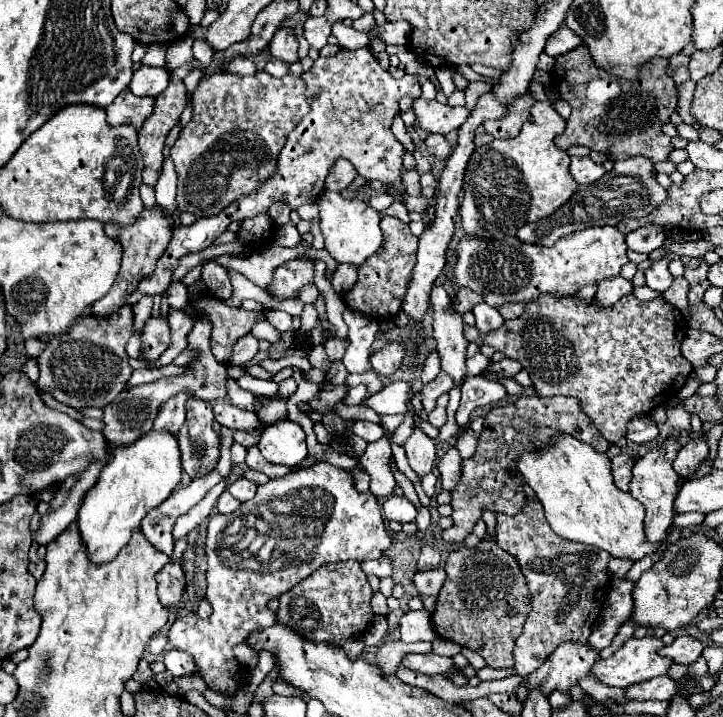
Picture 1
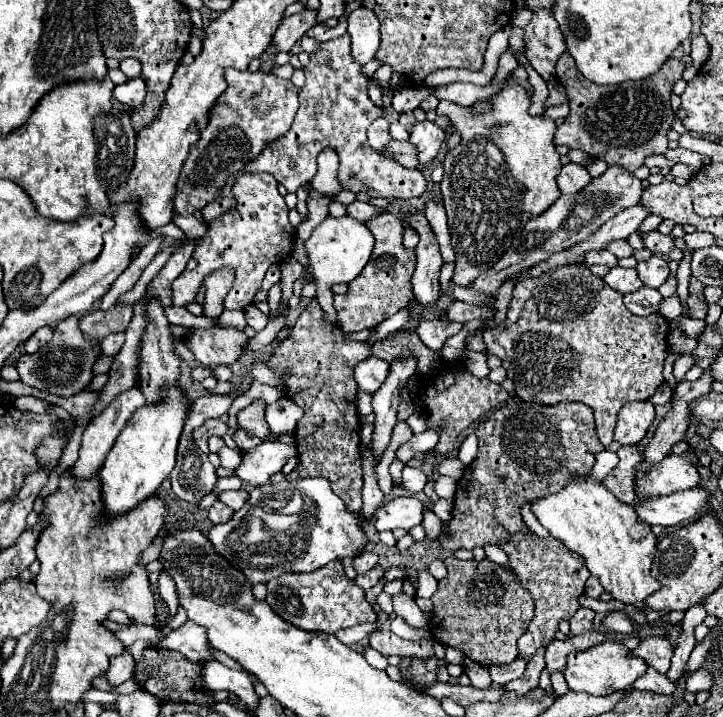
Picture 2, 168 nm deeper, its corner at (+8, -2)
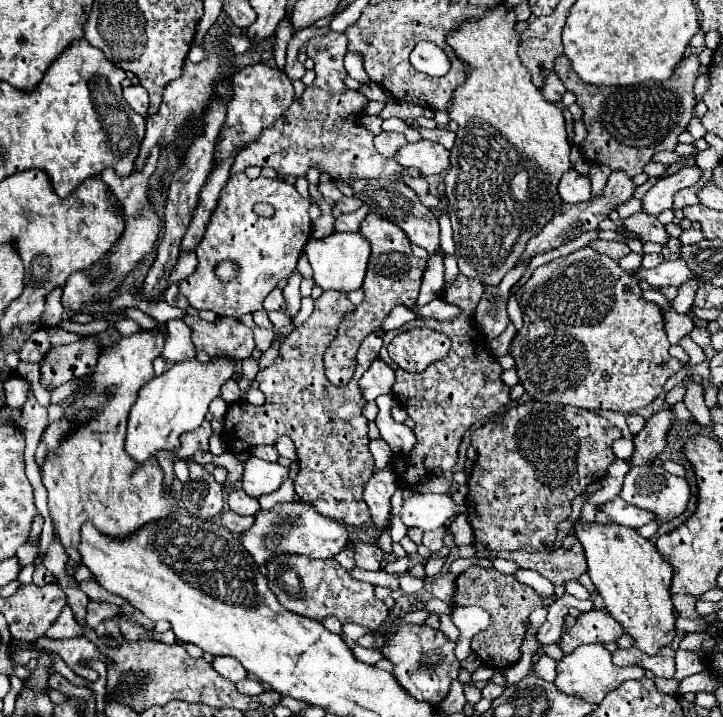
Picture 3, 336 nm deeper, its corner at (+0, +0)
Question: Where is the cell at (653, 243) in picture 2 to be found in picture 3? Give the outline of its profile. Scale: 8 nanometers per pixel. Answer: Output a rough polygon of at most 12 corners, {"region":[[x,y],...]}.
{"region":[[644,210],[624,218],[642,242],[666,244],[668,232]]}

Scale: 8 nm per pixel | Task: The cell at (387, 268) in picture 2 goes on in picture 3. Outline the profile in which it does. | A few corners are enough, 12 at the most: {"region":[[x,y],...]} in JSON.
{"region":[[370,212],[364,302],[342,320],[324,370],[344,386],[358,346],[398,304],[416,304],[426,260]]}

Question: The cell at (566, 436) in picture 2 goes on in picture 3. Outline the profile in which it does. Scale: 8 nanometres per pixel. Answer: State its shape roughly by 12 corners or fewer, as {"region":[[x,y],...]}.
{"region":[[516,404],[472,432],[476,550],[538,552],[606,476],[606,418]]}

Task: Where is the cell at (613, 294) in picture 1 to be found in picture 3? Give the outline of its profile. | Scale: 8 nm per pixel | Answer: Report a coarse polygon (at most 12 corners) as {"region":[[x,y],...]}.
{"region":[[682,258],[638,274],[652,286],[682,286],[696,276]]}

